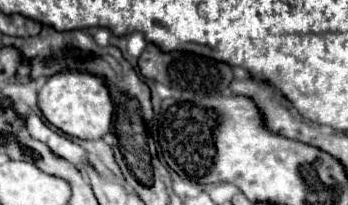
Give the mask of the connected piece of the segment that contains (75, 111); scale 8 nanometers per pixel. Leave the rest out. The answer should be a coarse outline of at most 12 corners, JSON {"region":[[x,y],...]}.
{"region":[[91,73],[51,75],[45,119],[79,139],[111,129],[113,99]]}

